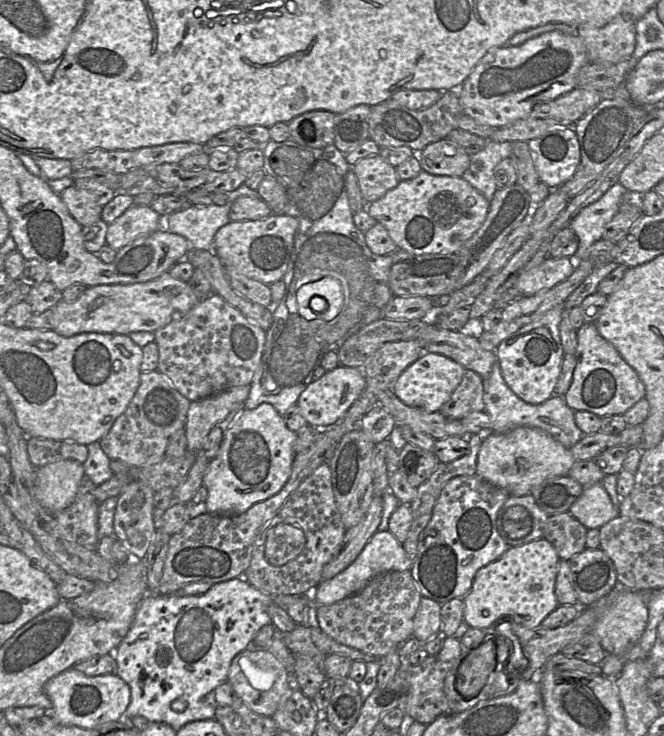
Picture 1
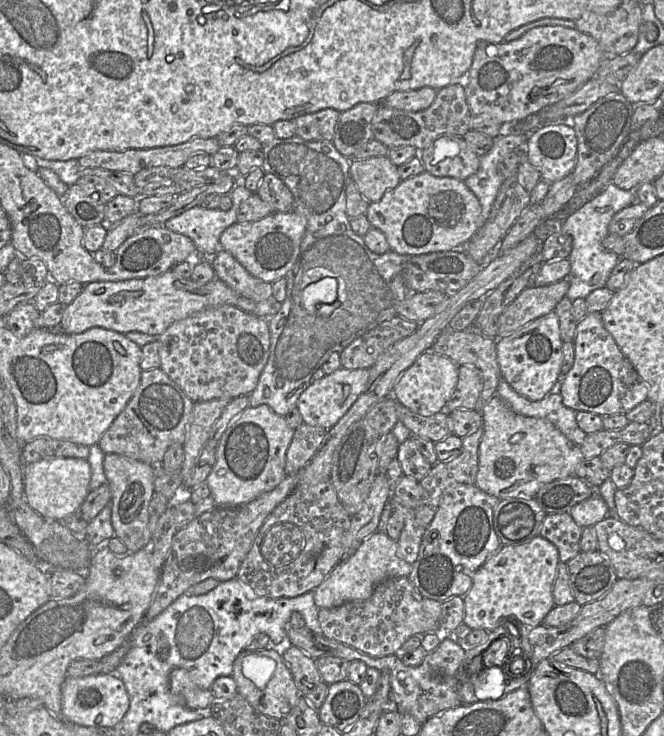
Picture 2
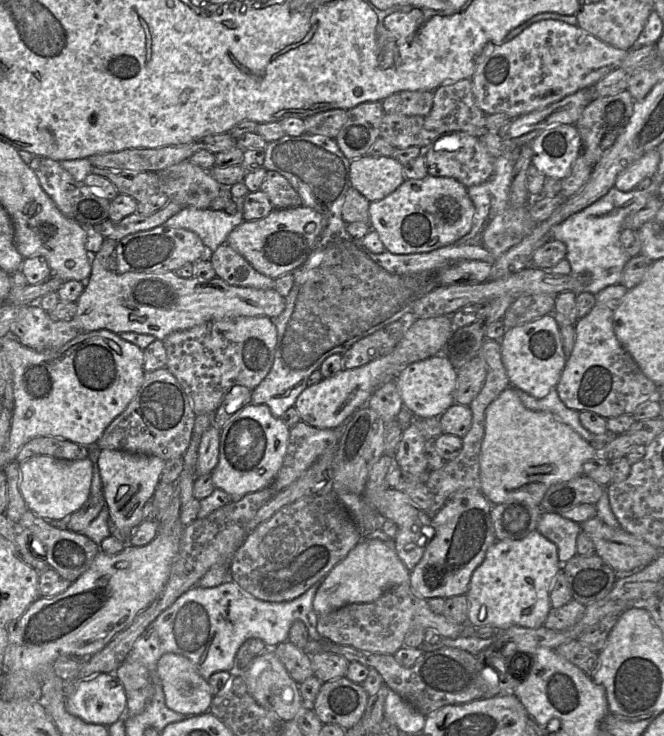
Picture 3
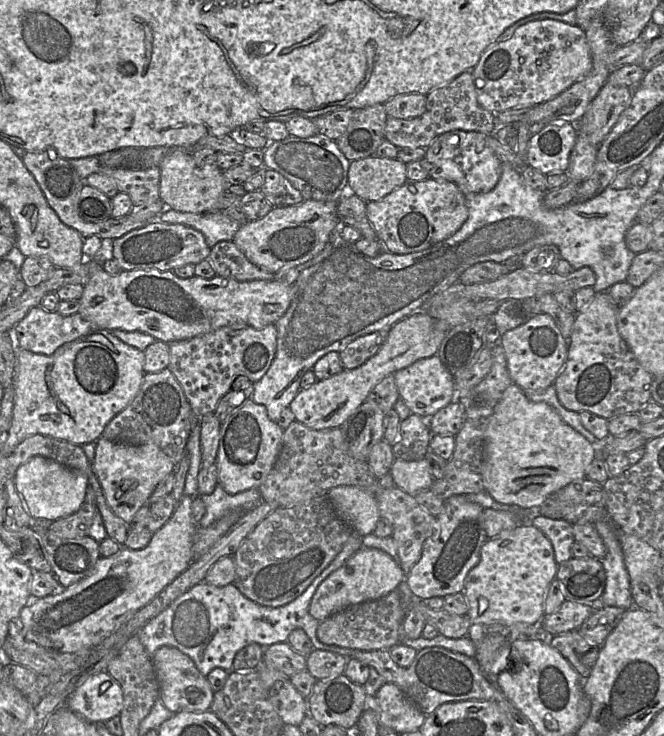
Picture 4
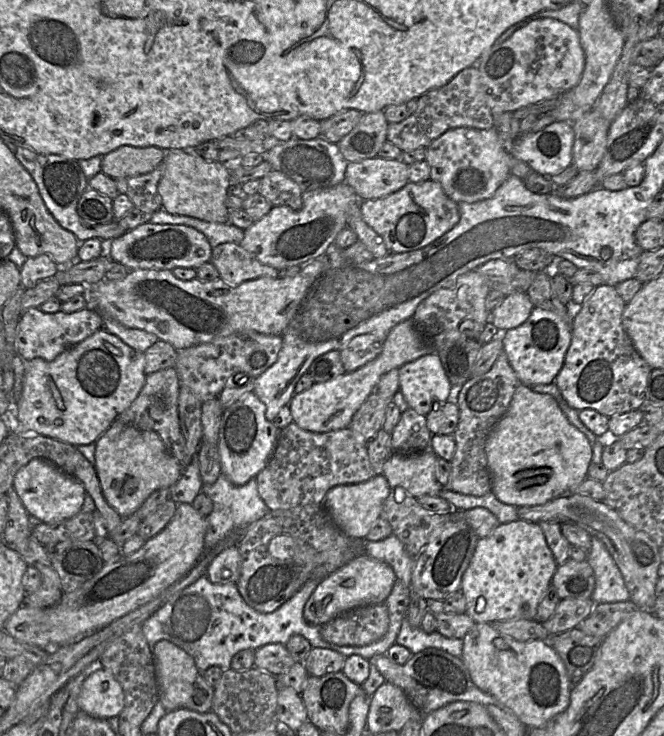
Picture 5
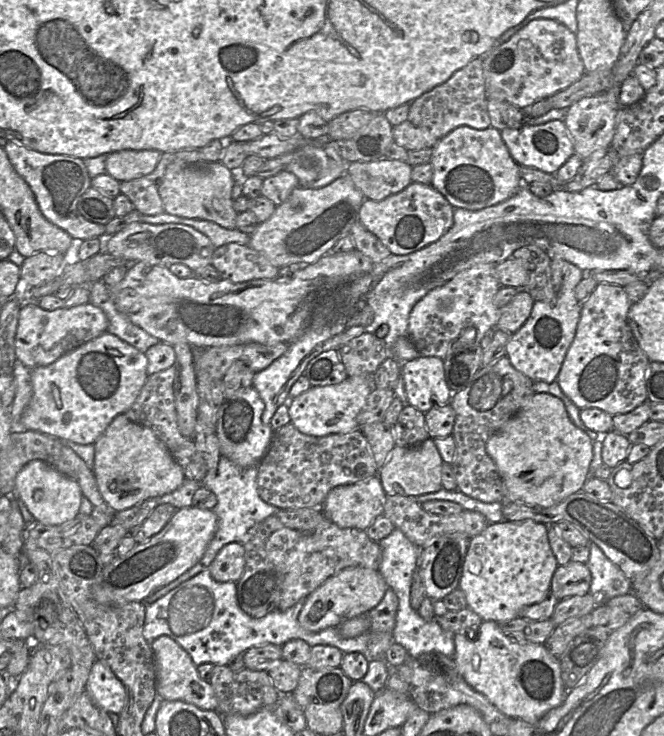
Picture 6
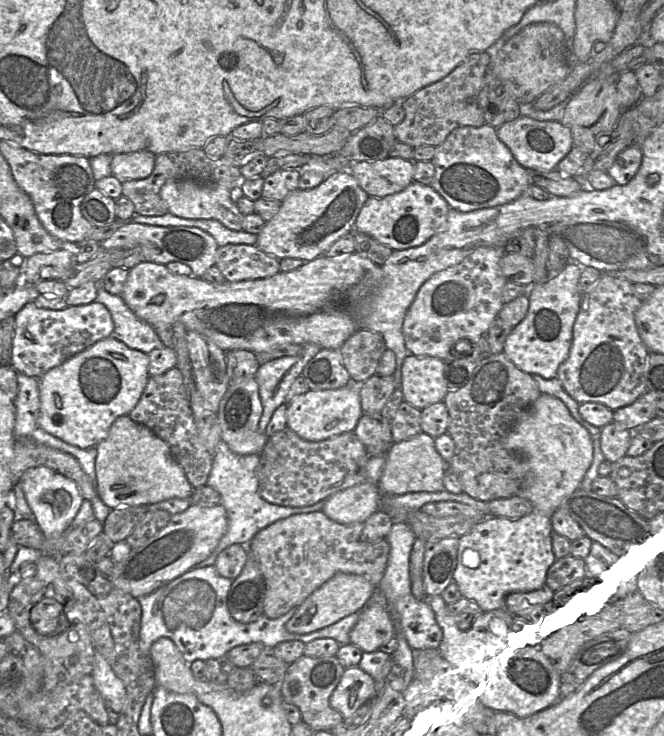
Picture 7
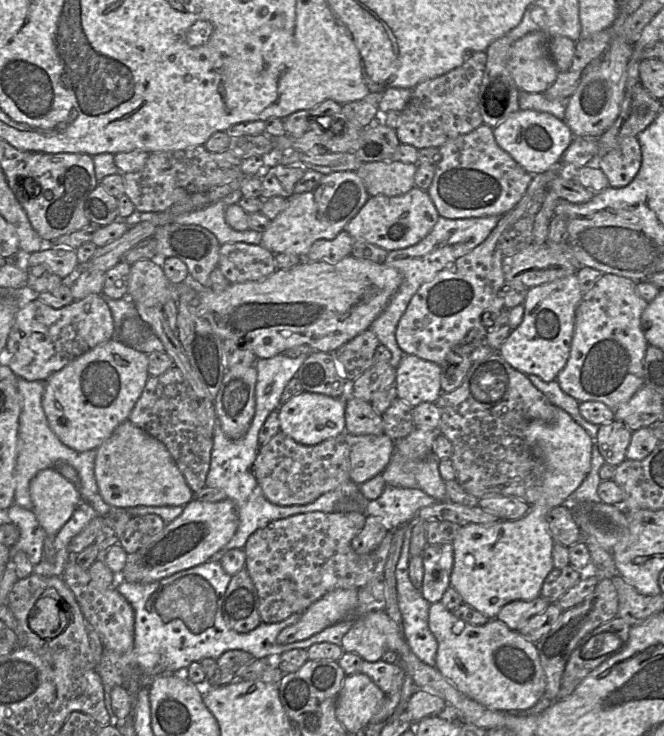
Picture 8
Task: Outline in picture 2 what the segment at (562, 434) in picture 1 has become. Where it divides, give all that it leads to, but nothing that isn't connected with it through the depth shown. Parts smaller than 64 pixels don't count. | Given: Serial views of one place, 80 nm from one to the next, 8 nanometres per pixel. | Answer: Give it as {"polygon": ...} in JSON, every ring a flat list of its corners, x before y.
{"polygon":[[501,377,496,395,502,398,517,414,549,421,572,444,580,446,586,438,586,433,579,428,576,422,576,412,563,405,561,394,557,389,550,391,542,400,531,401,518,394]]}

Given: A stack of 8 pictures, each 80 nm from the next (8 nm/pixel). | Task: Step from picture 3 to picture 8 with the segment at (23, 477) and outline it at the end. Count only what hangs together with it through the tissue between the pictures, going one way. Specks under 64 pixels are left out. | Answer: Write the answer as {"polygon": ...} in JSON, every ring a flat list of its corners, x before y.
{"polygon":[[47,468,39,471,30,481,29,490,33,503,32,510,45,531,43,559,49,563,54,563,56,557,56,549,54,547,55,536,71,518,75,509,82,501,80,491,76,485,54,468]]}

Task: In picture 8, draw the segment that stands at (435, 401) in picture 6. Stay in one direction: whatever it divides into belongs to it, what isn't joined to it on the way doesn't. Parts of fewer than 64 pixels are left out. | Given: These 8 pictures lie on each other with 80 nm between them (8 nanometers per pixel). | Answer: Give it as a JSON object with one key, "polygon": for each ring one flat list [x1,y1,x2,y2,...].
{"polygon":[[404,354,396,369,394,386,397,398,411,407,425,402,436,403,442,394,441,367,417,356]]}

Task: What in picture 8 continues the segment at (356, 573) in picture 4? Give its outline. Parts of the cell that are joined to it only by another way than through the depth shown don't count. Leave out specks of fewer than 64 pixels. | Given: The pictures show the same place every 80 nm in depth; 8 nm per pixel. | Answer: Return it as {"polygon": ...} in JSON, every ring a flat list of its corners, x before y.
{"polygon":[[358,588,336,589,326,593,301,613,300,620,277,636,277,643,289,644,310,638,346,618,358,602]]}

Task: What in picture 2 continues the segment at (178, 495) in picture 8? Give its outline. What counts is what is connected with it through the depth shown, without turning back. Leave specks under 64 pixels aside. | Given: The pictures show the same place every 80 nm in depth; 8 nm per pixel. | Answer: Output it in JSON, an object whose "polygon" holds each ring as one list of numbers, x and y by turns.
{"polygon":[[107,453,103,459,104,473,107,479,107,484,111,491,111,522,115,535,120,538,129,552,137,552,147,545,152,543,152,536,148,530,149,523,149,503,154,494,154,466,145,462,135,460,120,454]]}

